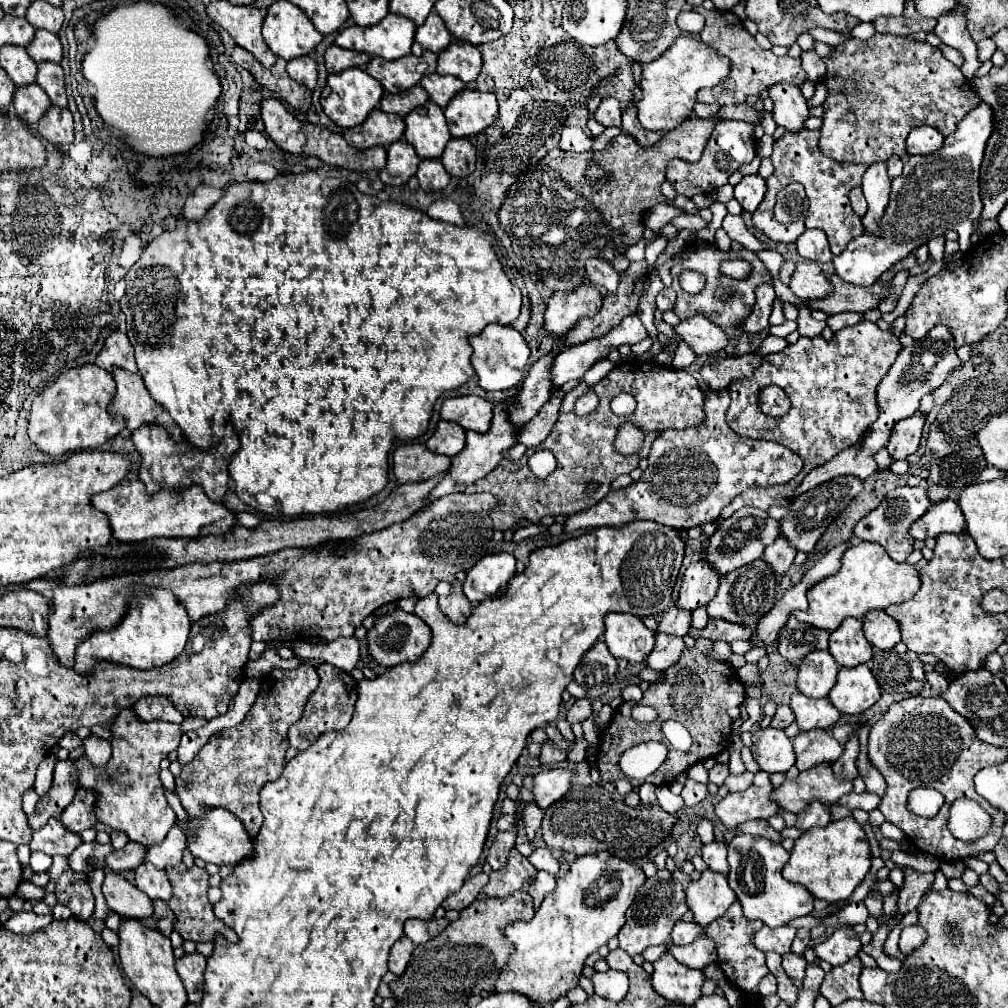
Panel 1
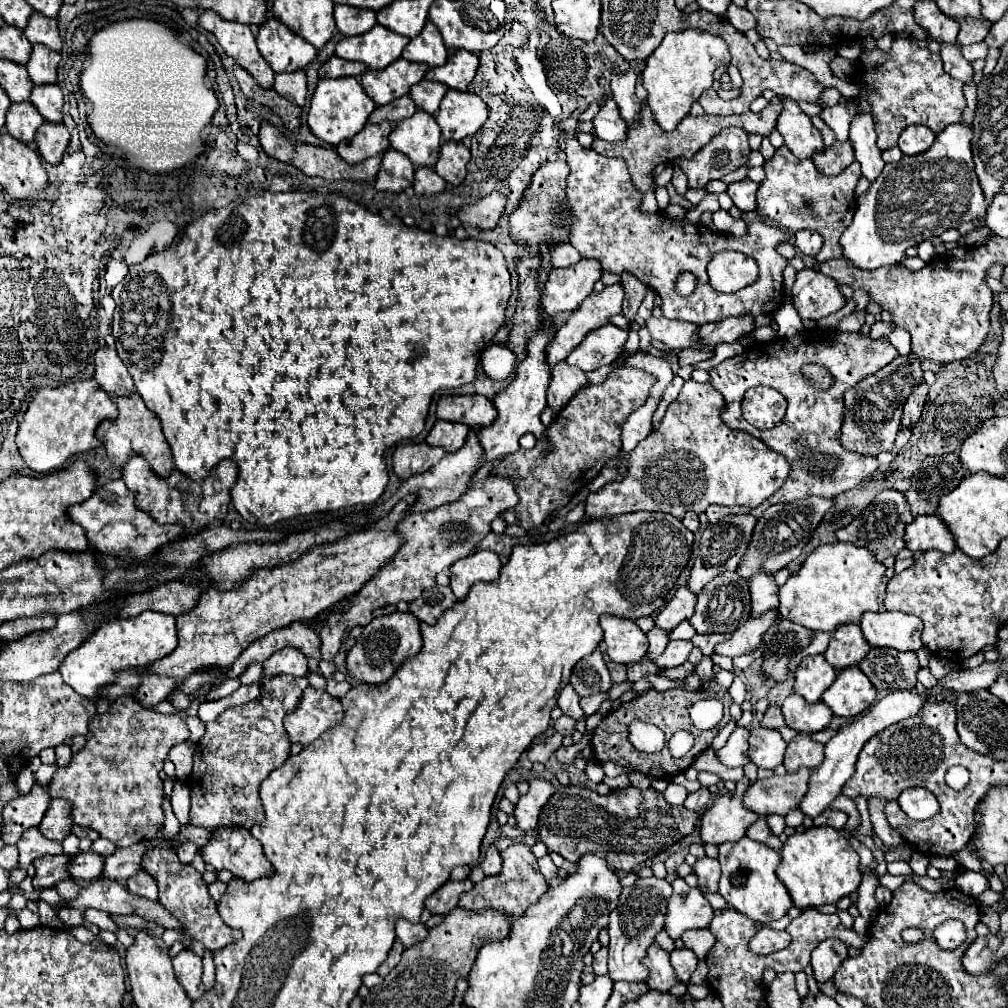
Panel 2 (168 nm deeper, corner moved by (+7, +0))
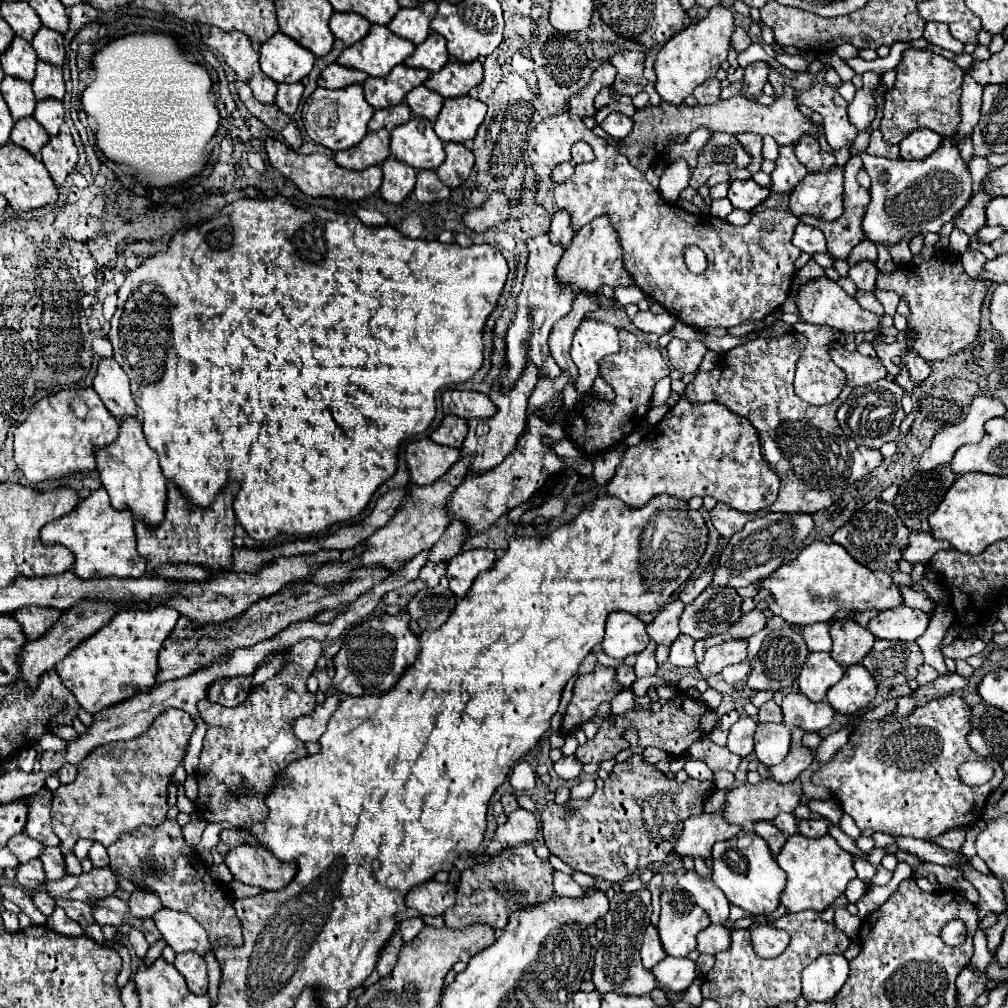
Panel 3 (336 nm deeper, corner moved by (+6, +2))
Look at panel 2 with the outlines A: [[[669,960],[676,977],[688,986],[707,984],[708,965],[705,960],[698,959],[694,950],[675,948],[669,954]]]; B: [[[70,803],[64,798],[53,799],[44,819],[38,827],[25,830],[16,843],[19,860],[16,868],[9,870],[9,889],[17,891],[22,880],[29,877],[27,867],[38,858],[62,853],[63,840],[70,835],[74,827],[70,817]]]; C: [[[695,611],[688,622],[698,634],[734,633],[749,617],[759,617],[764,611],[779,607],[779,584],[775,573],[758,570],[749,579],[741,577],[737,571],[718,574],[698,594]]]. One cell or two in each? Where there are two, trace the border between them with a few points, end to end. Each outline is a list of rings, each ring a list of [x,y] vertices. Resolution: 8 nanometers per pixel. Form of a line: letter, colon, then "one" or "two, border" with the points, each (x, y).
A: two, border (699, 959), (696, 967), (687, 979), (687, 983)
B: two, border (38, 827), (39, 831), (50, 840), (56, 840), (60, 843)
C: two, border (749, 579), (750, 598), (751, 616)

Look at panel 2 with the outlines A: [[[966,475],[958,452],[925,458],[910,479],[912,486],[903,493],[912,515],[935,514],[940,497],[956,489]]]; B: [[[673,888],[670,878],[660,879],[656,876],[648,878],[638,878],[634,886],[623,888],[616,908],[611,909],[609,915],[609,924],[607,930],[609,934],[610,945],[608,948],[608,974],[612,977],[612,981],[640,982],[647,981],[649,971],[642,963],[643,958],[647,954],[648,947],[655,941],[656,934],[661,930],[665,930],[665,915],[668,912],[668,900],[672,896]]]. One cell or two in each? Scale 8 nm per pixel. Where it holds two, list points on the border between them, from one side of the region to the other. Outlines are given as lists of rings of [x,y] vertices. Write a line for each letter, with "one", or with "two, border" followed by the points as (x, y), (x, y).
A: one
B: one

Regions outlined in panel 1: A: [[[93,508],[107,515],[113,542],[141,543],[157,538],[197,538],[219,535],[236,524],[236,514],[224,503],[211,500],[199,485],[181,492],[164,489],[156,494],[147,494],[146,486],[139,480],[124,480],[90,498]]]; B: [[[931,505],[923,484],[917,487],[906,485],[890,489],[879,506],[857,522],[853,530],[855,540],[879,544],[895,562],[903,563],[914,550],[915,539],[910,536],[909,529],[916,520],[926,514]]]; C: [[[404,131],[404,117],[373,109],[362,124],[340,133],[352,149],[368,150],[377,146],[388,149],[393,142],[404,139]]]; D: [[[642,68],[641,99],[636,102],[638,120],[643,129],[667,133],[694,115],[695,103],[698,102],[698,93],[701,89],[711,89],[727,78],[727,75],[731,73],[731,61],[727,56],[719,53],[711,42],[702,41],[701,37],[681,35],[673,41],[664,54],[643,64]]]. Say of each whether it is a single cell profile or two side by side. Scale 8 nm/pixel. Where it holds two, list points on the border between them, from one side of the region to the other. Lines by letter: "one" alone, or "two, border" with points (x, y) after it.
A: one
B: one
C: one
D: one

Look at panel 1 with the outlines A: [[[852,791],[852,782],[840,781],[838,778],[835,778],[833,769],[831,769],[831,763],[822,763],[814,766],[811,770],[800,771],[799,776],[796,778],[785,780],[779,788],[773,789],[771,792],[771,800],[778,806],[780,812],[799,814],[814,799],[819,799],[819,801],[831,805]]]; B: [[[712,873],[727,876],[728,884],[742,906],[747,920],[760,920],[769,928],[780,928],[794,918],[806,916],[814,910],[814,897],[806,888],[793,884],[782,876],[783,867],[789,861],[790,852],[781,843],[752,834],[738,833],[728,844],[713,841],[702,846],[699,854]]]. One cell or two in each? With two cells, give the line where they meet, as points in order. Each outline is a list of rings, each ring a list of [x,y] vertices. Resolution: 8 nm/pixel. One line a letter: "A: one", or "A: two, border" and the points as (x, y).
A: one
B: two, border (726, 844), (729, 868), (725, 874)

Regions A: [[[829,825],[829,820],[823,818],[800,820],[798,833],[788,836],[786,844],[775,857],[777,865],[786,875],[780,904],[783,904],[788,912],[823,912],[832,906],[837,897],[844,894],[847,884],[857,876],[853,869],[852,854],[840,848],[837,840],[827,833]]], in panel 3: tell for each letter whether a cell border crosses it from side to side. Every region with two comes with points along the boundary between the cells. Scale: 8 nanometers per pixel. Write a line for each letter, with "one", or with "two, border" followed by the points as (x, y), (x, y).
A: two, border (798, 833), (808, 837), (819, 837), (826, 833)

